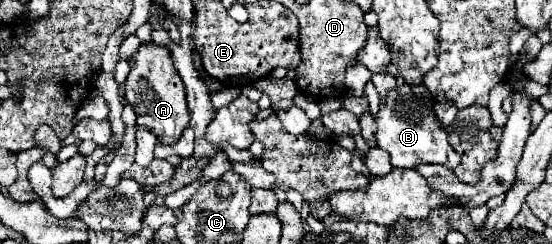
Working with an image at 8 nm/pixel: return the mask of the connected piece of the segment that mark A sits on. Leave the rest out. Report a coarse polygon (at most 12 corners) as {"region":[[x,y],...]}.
{"region":[[169,47],[131,57],[125,99],[137,125],[175,143],[189,125]]}

